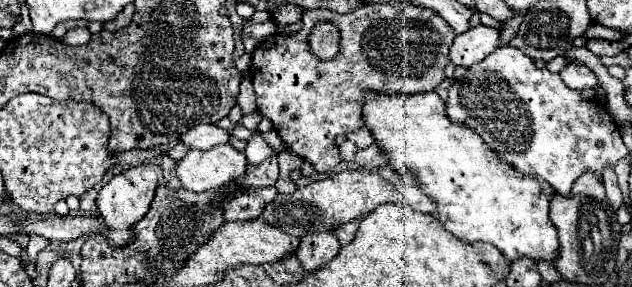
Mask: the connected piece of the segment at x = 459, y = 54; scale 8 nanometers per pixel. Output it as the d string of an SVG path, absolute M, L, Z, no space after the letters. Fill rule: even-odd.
M476 25L454 39L450 47L450 61L454 65L470 67L500 47L500 43L500 31L486 25Z

